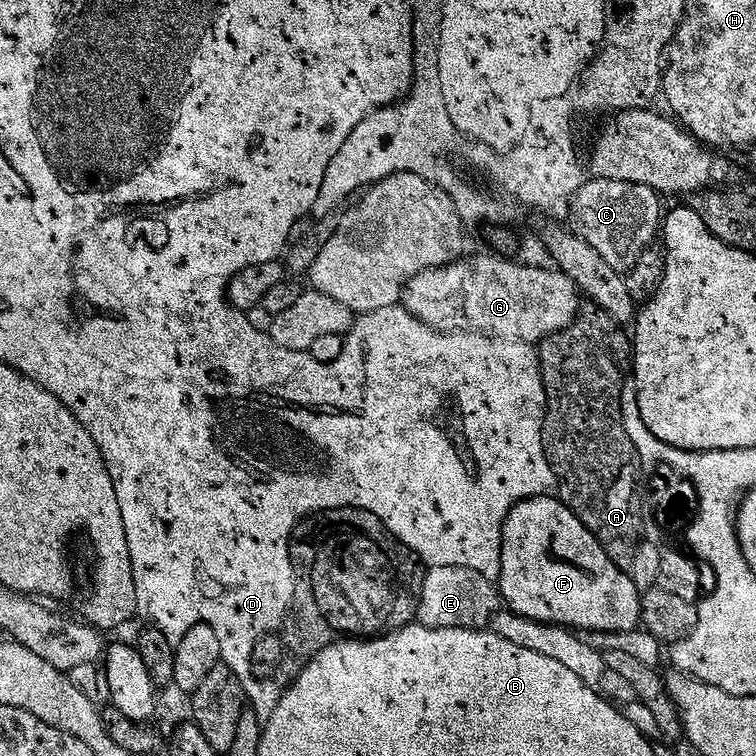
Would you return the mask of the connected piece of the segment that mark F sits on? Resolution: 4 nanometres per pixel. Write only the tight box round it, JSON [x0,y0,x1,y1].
[498,496,642,634]

